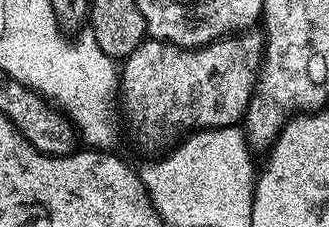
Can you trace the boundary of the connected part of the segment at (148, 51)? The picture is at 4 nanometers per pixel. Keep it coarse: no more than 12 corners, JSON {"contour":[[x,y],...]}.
{"contour":[[264,35],[145,38],[120,111],[154,147],[246,118]]}

